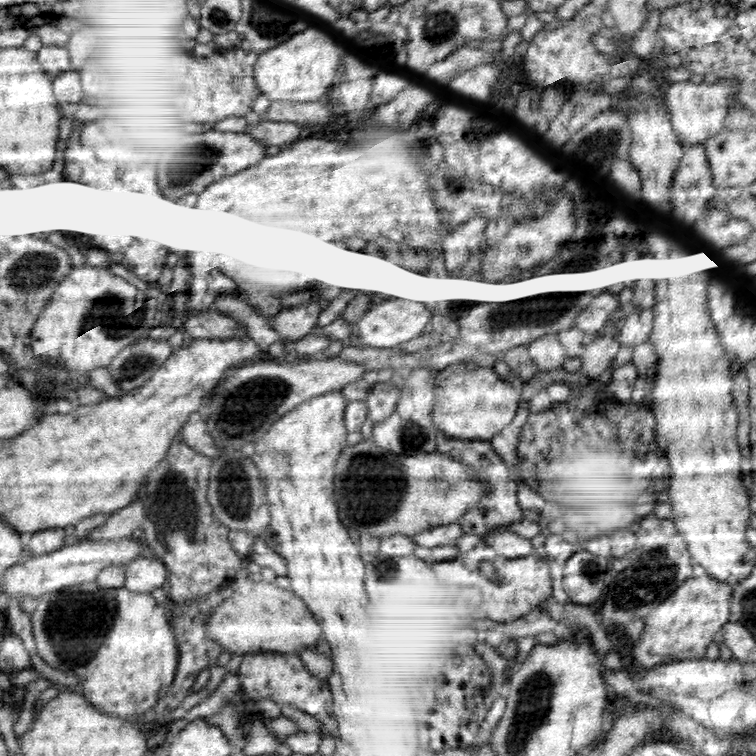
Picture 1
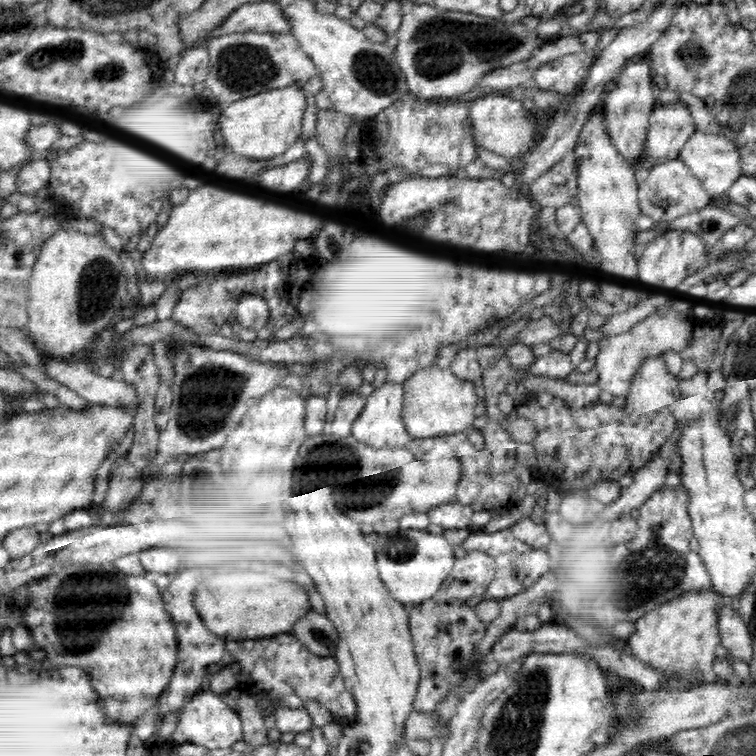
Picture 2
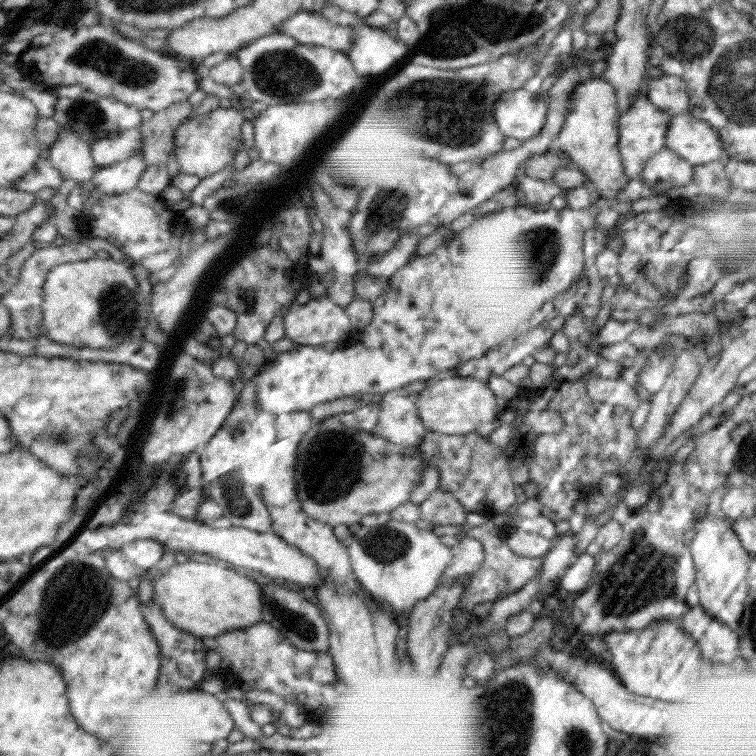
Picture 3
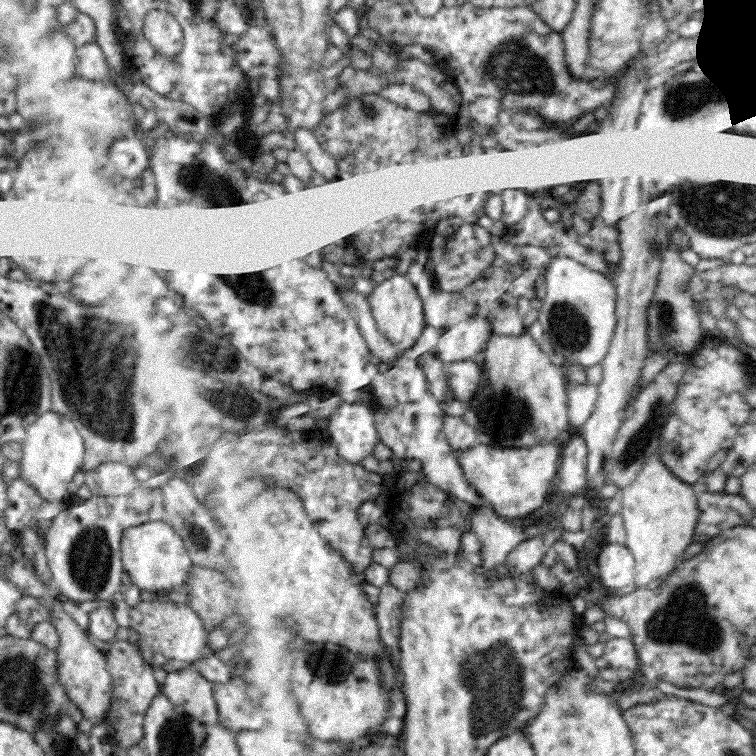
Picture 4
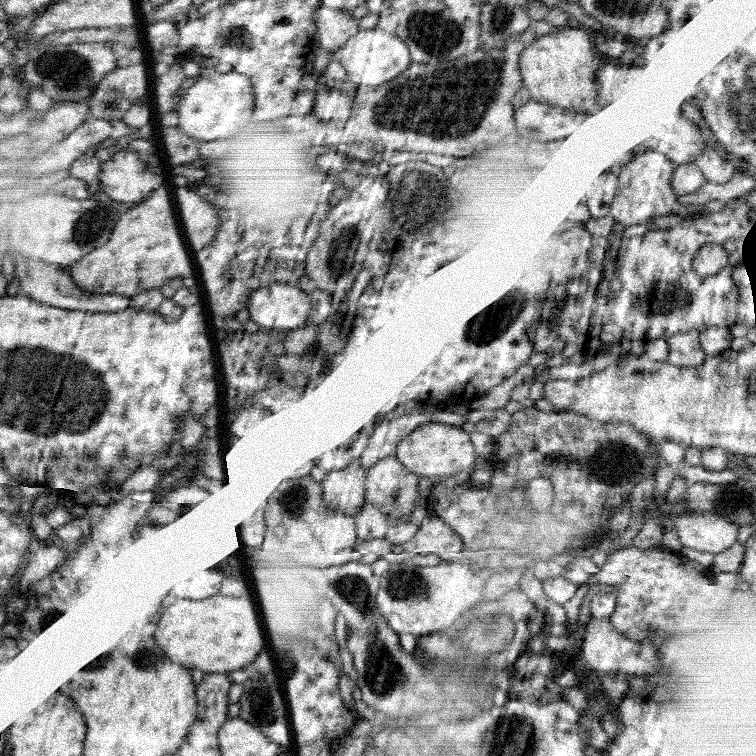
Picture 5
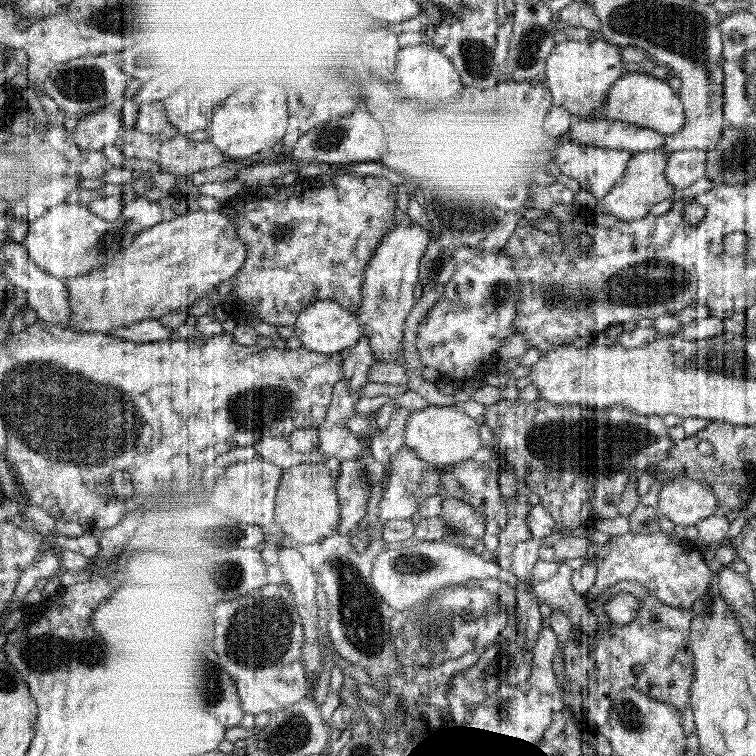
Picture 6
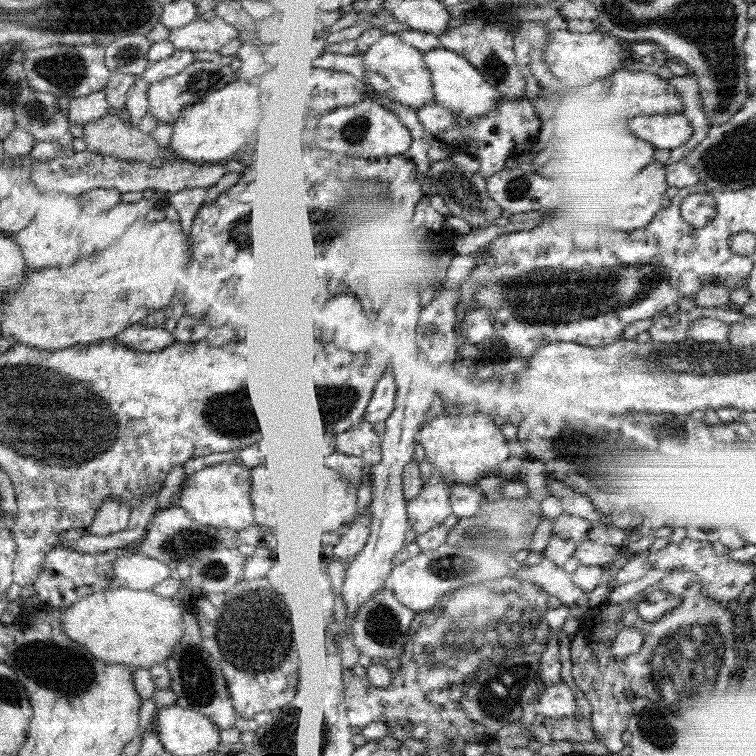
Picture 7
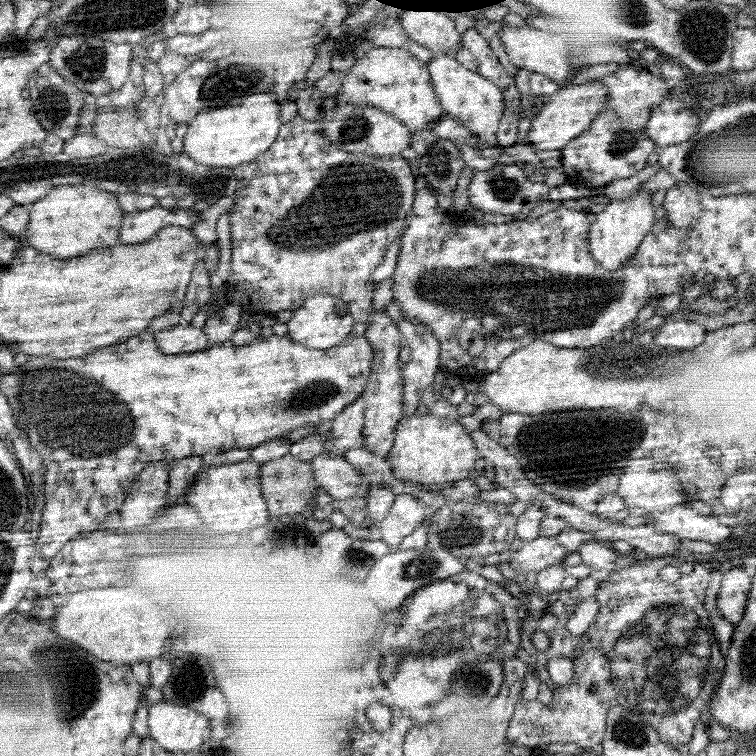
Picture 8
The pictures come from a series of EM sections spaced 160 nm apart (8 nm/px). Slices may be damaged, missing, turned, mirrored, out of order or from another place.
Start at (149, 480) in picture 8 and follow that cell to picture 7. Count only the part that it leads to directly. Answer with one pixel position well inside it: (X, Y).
(114, 517)

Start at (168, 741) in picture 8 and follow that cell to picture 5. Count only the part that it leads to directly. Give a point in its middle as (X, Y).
(244, 749)

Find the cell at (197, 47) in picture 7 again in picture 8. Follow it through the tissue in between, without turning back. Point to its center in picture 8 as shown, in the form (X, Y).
(189, 45)

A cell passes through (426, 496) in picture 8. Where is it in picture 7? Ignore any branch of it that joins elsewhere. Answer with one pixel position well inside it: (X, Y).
(360, 439)

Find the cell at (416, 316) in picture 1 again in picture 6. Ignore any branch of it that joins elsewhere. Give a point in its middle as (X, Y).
(326, 327)

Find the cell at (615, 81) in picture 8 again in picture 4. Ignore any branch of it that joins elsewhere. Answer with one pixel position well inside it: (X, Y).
(127, 157)

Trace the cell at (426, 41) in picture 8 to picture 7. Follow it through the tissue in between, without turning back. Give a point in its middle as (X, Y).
(426, 15)

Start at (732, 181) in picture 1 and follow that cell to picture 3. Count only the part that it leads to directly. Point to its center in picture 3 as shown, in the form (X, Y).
(699, 143)

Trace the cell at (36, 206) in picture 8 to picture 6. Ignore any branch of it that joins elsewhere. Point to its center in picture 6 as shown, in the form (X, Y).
(69, 241)

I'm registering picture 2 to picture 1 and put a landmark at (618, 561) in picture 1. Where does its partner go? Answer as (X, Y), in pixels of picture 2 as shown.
(622, 544)

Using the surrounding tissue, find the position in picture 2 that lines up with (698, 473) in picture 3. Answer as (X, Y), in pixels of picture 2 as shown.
(710, 470)

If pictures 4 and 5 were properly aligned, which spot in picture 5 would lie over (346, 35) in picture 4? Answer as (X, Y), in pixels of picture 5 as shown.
(700, 455)

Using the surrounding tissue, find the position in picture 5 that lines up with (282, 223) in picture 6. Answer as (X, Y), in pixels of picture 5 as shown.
(234, 206)

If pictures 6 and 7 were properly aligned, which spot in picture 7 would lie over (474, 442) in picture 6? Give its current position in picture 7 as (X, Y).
(502, 445)

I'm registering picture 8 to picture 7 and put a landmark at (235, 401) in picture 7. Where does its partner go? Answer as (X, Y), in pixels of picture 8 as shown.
(260, 398)

